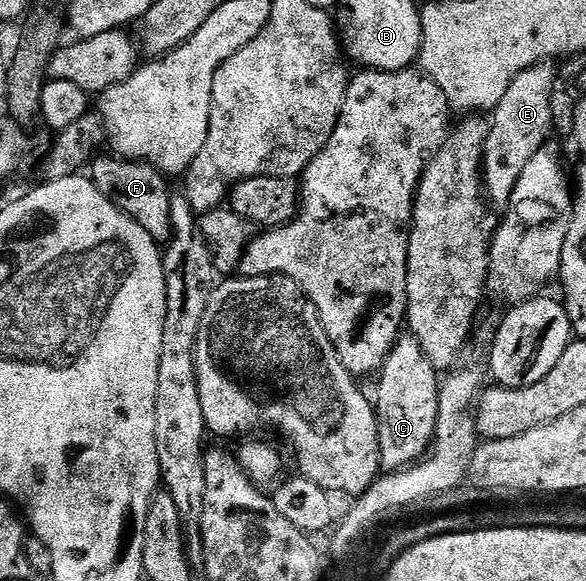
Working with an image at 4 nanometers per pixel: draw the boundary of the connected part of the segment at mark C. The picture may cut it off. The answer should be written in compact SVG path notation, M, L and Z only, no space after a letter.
M405 333L390 347L376 379L375 410L381 466L386 472L397 472L417 463L426 454L433 438L439 371L423 353L412 334Z

